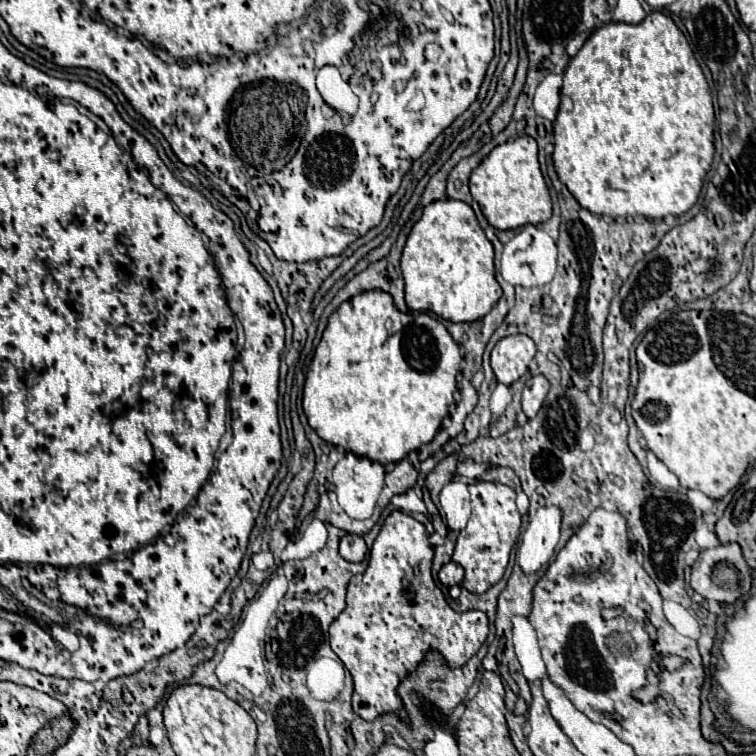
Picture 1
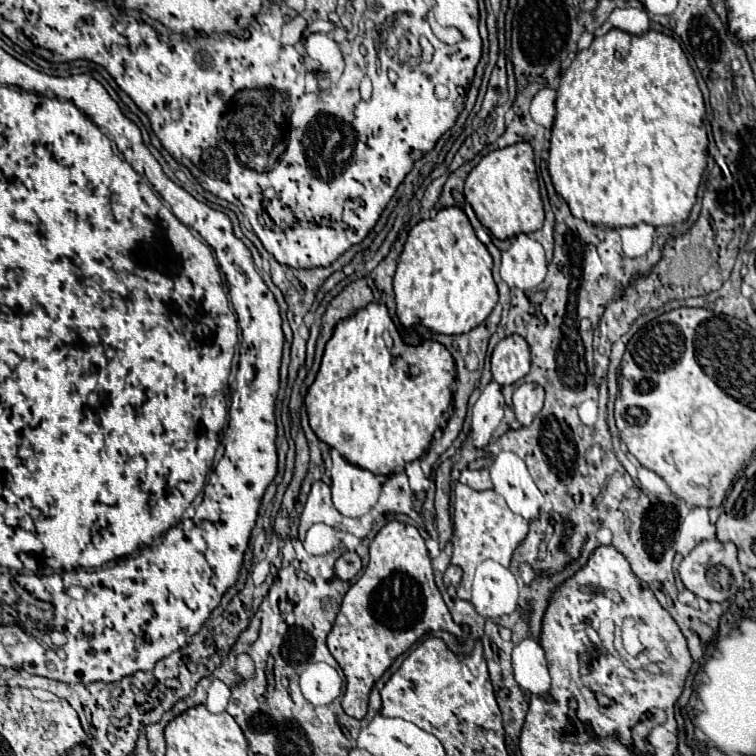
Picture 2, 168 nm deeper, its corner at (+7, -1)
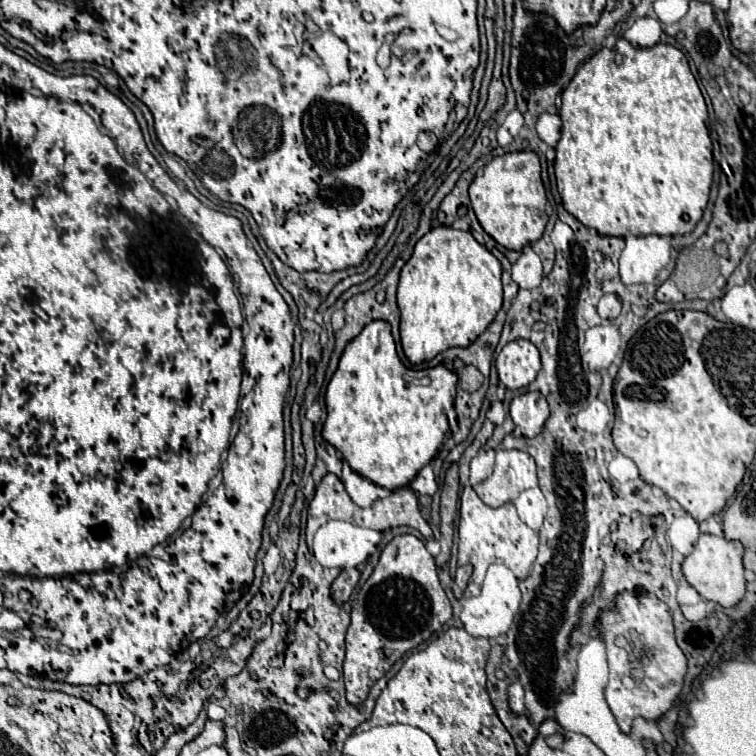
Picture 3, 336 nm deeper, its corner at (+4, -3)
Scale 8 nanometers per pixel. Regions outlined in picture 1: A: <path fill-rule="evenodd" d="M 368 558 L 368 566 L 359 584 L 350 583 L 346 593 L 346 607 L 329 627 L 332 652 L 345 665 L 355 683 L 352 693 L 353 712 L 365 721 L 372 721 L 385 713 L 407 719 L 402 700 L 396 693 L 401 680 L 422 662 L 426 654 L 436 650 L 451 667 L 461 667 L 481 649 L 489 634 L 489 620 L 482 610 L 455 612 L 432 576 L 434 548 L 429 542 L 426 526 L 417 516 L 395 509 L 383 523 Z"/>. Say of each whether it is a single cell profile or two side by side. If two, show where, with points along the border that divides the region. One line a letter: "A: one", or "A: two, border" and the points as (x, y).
A: one

